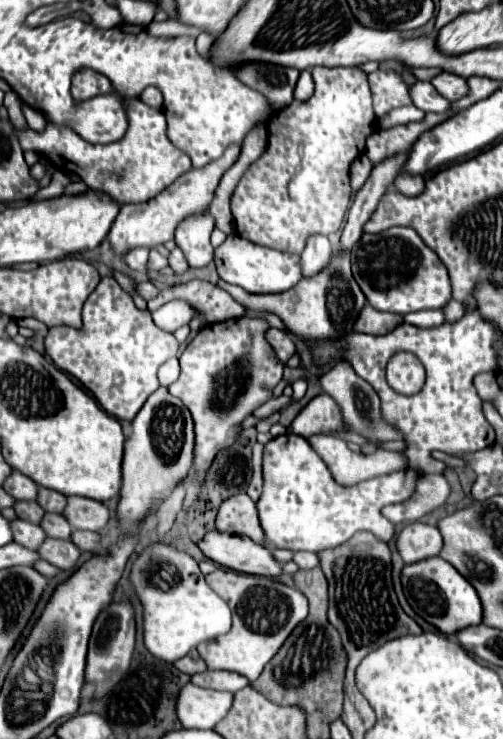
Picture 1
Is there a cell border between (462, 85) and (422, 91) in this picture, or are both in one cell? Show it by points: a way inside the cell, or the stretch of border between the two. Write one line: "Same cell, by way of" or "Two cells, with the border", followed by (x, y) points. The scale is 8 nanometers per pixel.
Two cells, with the border (430, 81), (444, 98), (453, 103)

